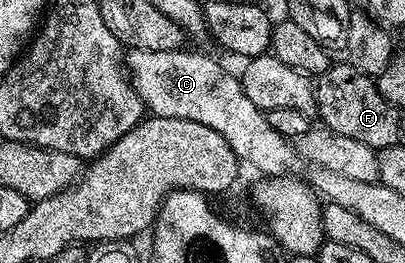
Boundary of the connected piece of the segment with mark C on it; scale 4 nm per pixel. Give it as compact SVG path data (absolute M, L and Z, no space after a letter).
M132 47L126 52L125 63L129 68L131 83L143 99L152 116L181 117L217 129L244 164L256 167L261 175L295 175L305 161L300 157L296 144L288 136L277 133L269 125L265 112L245 97L242 82L235 79L215 59L199 51L142 51Z

